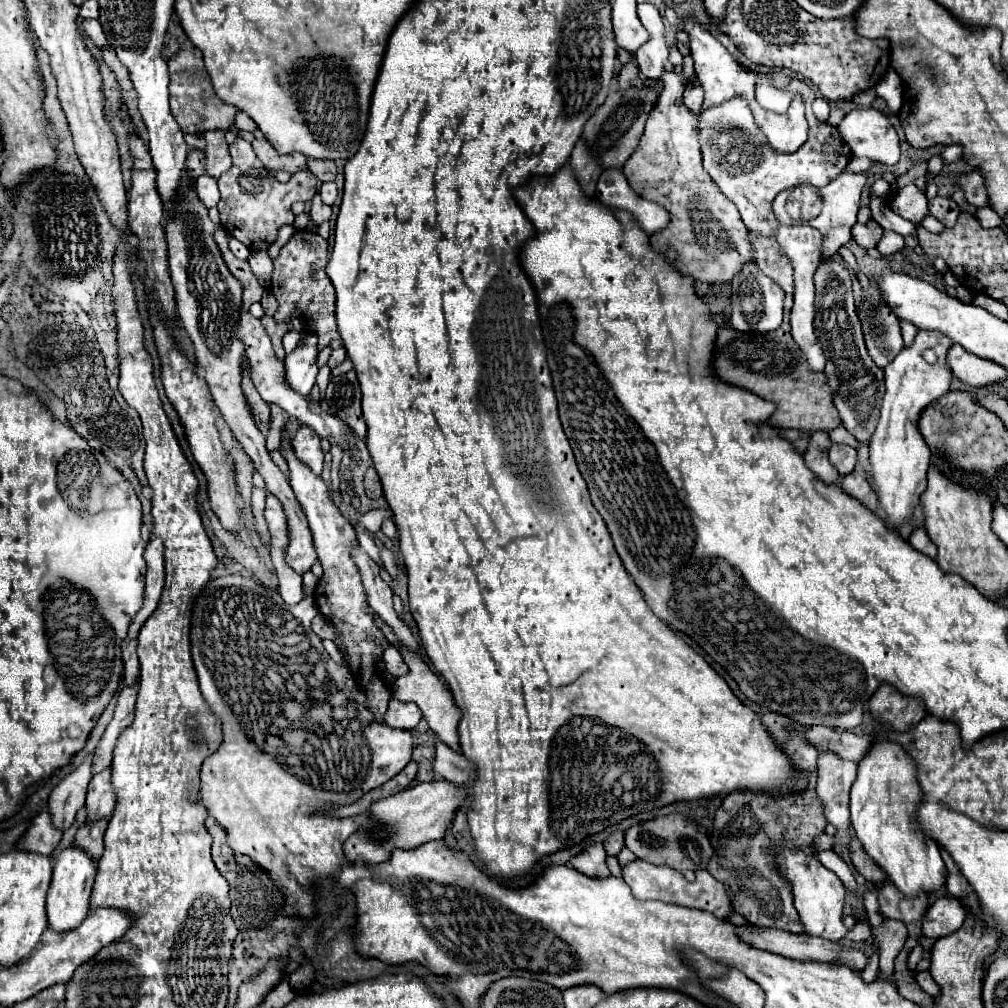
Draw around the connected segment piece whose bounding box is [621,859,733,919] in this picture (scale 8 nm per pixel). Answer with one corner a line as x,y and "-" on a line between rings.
635,859
635,861
627,863
625,867
621,867
621,871
623,871
623,879
631,887
635,899
657,899
657,901
667,901
667,903
673,903
673,905
701,909
701,911
713,913
717,919
725,919
733,911
729,895
727,895
723,883
713,879
709,875
709,871
697,871
695,883
689,883
683,877
683,873
675,871
673,867
651,865
647,861
643,861
643,859

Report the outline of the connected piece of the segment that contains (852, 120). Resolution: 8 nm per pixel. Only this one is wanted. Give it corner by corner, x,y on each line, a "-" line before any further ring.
877,109
851,111
839,125
839,133
855,157
869,157
883,165
899,161
899,139
889,117

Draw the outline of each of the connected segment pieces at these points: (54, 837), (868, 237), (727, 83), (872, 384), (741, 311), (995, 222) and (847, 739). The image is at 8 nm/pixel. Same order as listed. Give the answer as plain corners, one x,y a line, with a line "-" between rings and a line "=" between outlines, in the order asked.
41,811
31,821
31,825
27,827
27,831
17,841
15,847
19,851
31,851
31,853
39,853
39,855
51,855
53,849
59,845
59,841
61,841
61,831
57,831
51,825
49,813
=
869,219
865,225
855,225
851,231
853,231
853,239
865,249
875,249
883,237
883,229
873,219
=
685,17
683,19
683,27
681,27
687,35
689,35
689,45
691,45
691,57
695,61
695,75
701,81
703,89
705,89
705,101
703,101
703,109
715,107
717,103
725,103
725,99
731,99
731,95
745,95
749,99
749,103
753,103
753,95
755,95
755,85
757,85
757,73
755,71
745,71
733,57
731,53
713,37
711,31
707,31
707,27
695,19
695,17
=
827,259
815,271
815,333
819,343
827,355
825,375
829,379
829,387
833,391
833,403
841,415
843,427
855,435
859,443
869,445
875,425
879,421
879,409
885,395
885,377
883,371
869,359
863,343
861,323
853,305
851,291
851,275
845,269
843,261
=
745,263
741,273
737,273
731,281
733,285
733,295
731,295
731,325
737,331
757,331
757,333
769,333
781,327
783,321
783,299
785,293
783,289
771,281
767,275
761,273
757,263
=
983,207
983,209
977,209
975,217
979,219
979,223
985,227
985,229
991,229
991,227
1001,227
1003,225
1003,219
991,209
991,207
=
823,725
809,727
809,731
803,731
801,737
817,751
833,751
837,757
847,761
859,761
871,745
871,735
857,737
849,731
835,731

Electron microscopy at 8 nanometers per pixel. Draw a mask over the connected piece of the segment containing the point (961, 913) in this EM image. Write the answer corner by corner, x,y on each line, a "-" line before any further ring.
939,897
923,915
923,937
939,939
949,933
955,933
963,925
965,917
967,913
957,899

